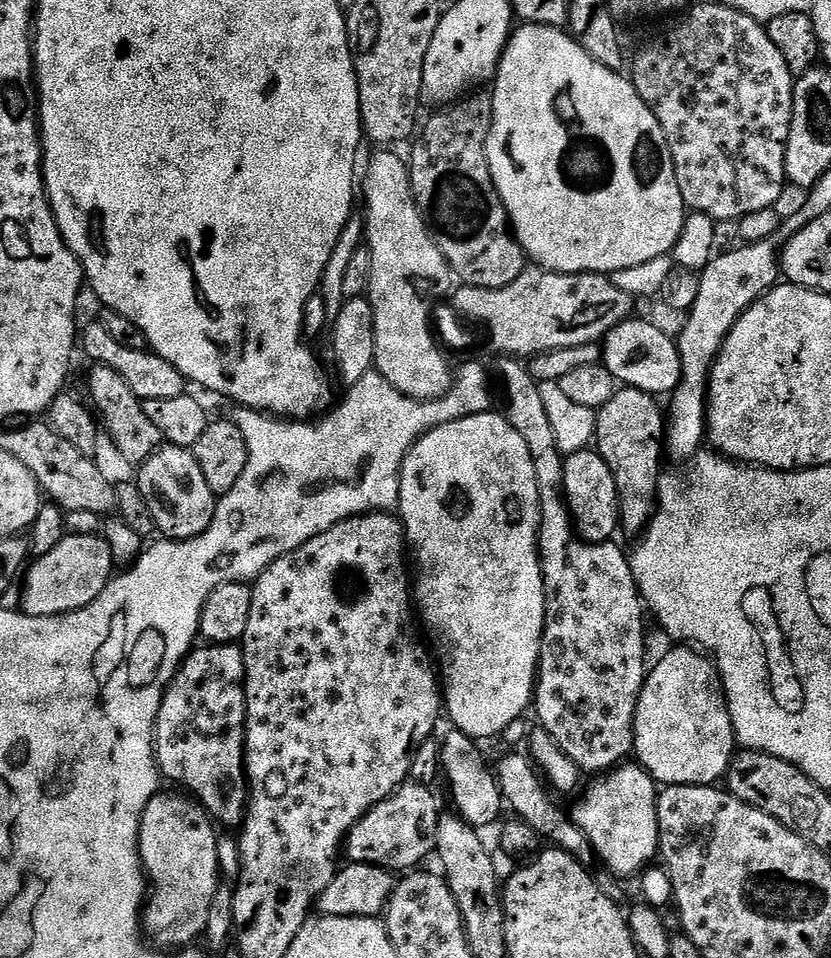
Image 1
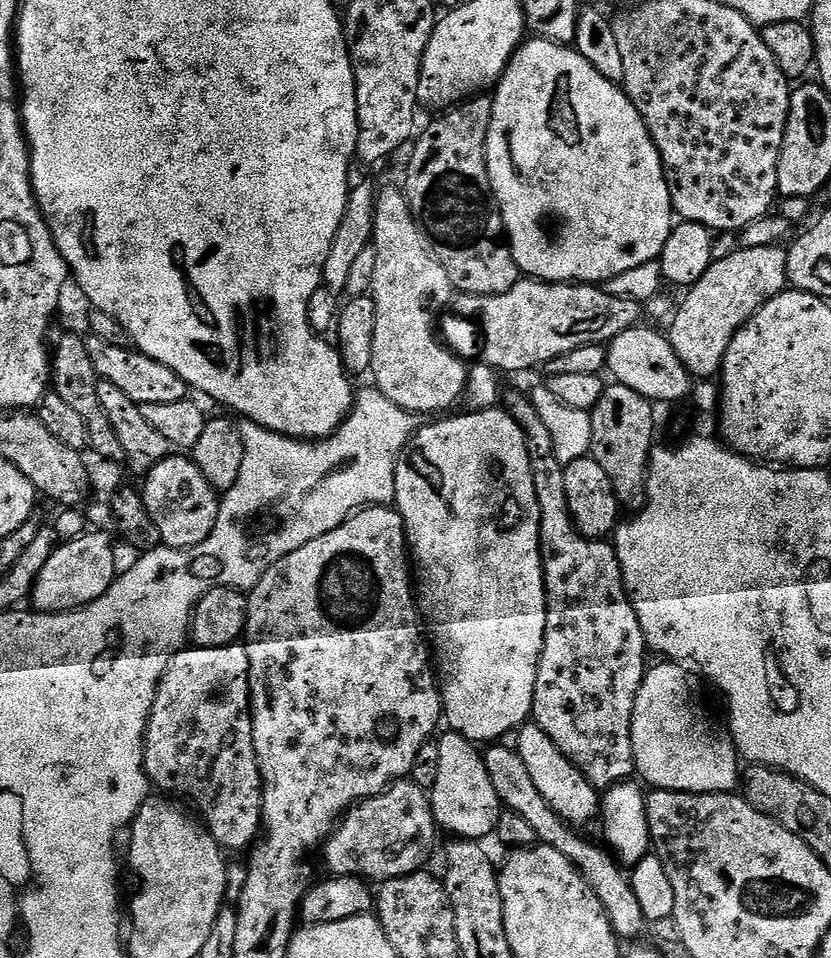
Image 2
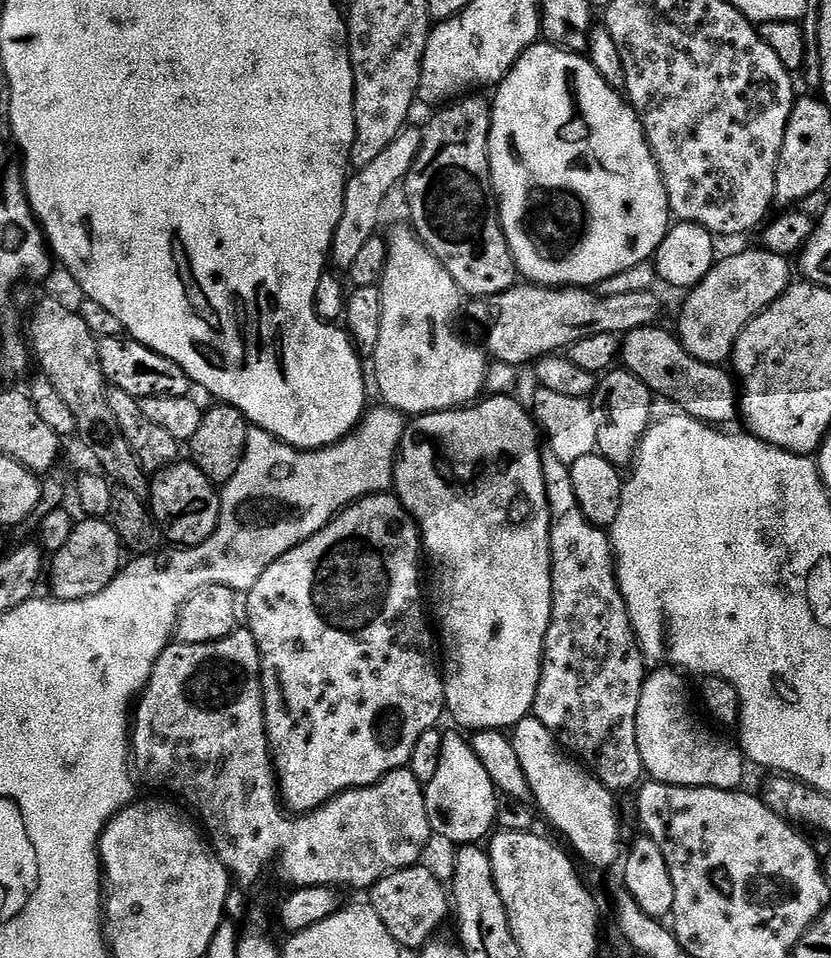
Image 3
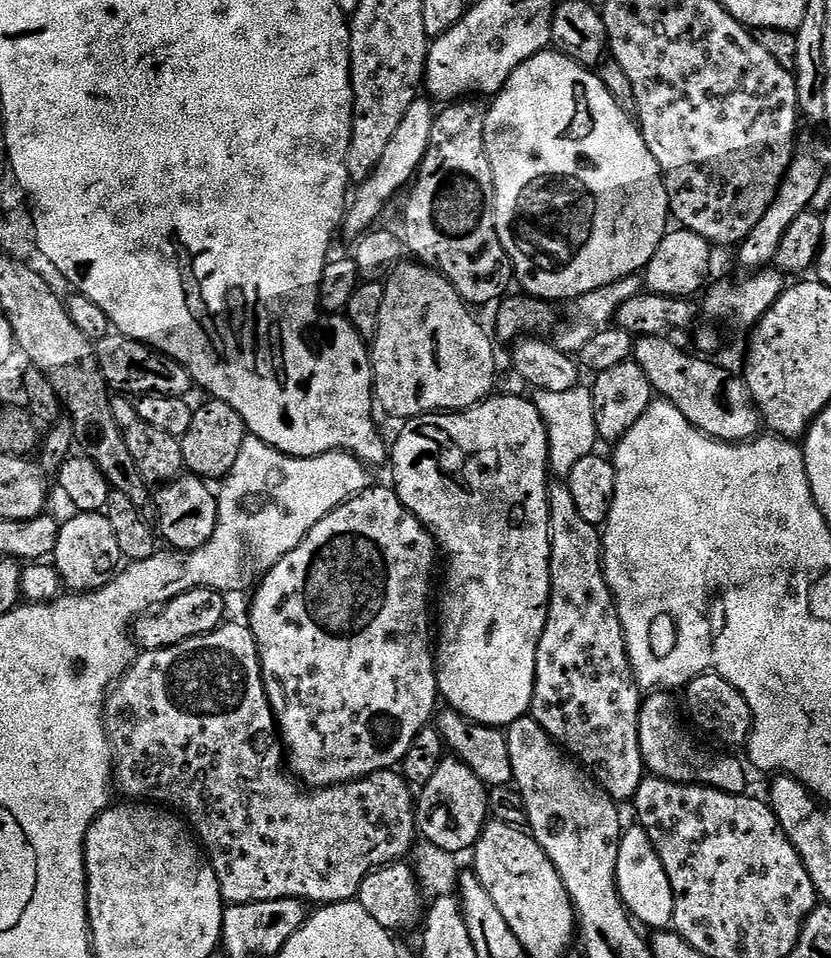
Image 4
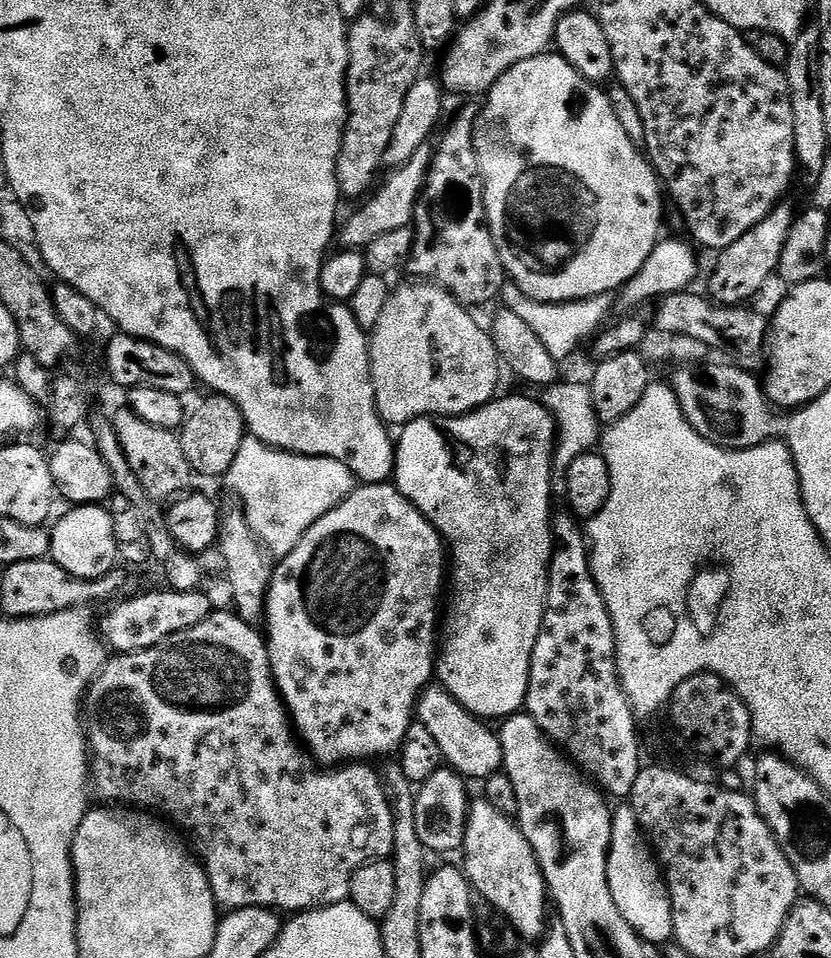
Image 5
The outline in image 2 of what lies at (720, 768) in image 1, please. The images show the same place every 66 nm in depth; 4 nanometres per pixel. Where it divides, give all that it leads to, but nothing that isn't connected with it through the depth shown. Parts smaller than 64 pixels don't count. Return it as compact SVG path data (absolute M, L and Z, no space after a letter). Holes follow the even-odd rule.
M660 662L657 668L649 667L644 673L644 681L638 690L638 698L634 702L634 714L632 715L632 749L634 750L634 758L636 759L635 775L649 789L655 790L665 788L671 792L732 792L733 789L741 783L742 780L742 760L736 750L736 744L732 741L732 733L723 723L720 724L714 717L708 713L708 708L704 705L704 700L700 697L700 684L687 672L685 665L680 662Z

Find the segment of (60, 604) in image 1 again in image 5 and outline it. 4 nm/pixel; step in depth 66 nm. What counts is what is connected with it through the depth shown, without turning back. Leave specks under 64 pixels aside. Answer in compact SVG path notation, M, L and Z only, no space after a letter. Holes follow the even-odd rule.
M81 504L67 509L69 512L51 525L52 551L50 559L66 574L74 574L74 578L97 580L117 567L116 539L114 538L114 522L112 513L100 504Z

